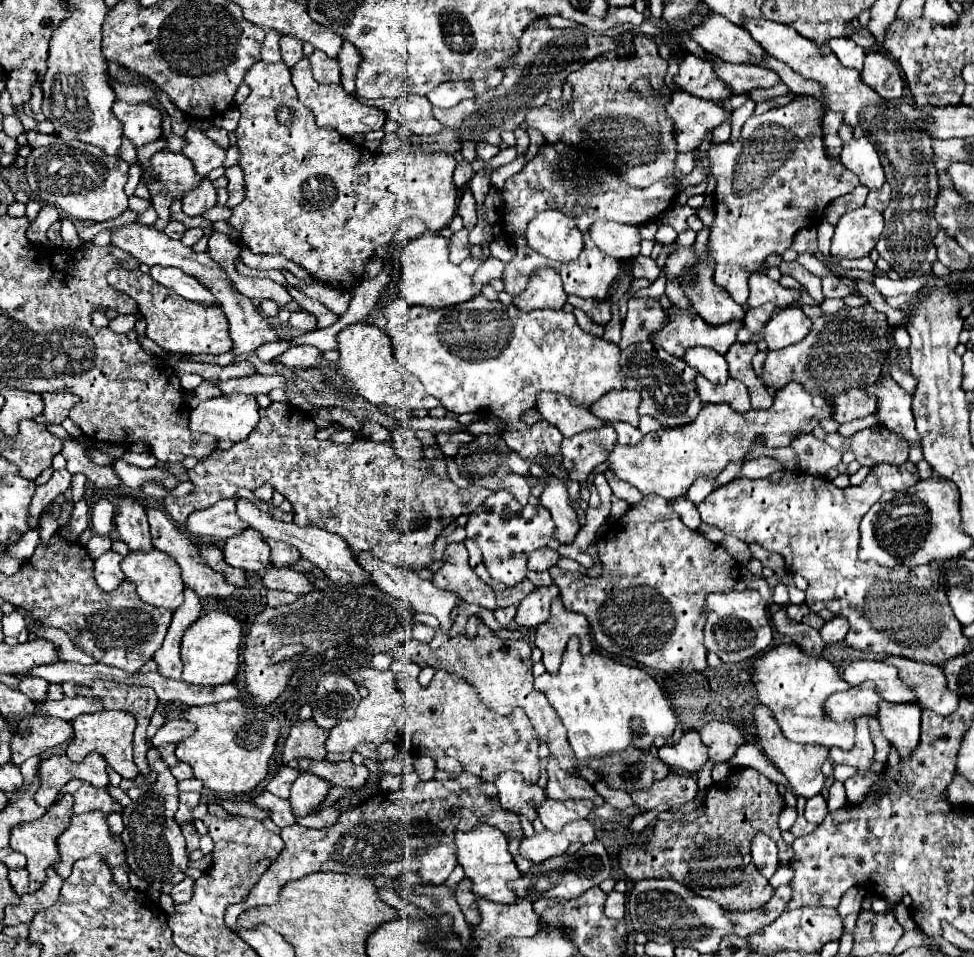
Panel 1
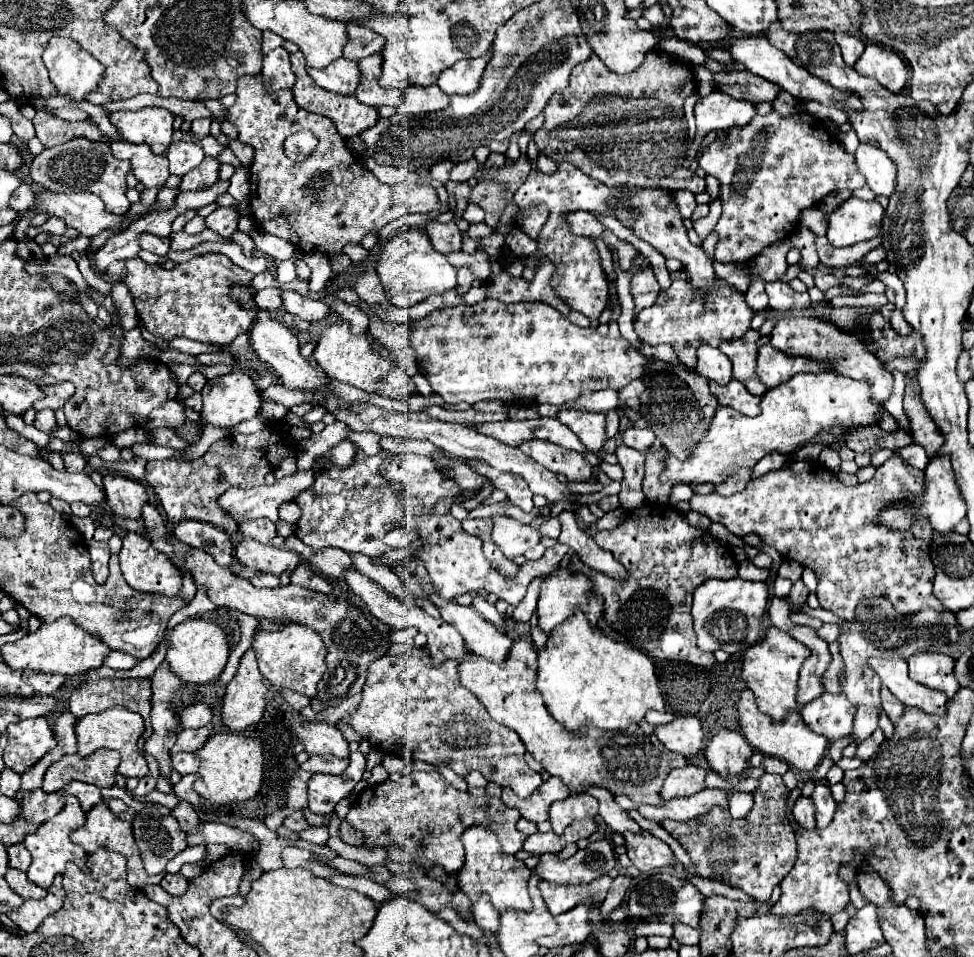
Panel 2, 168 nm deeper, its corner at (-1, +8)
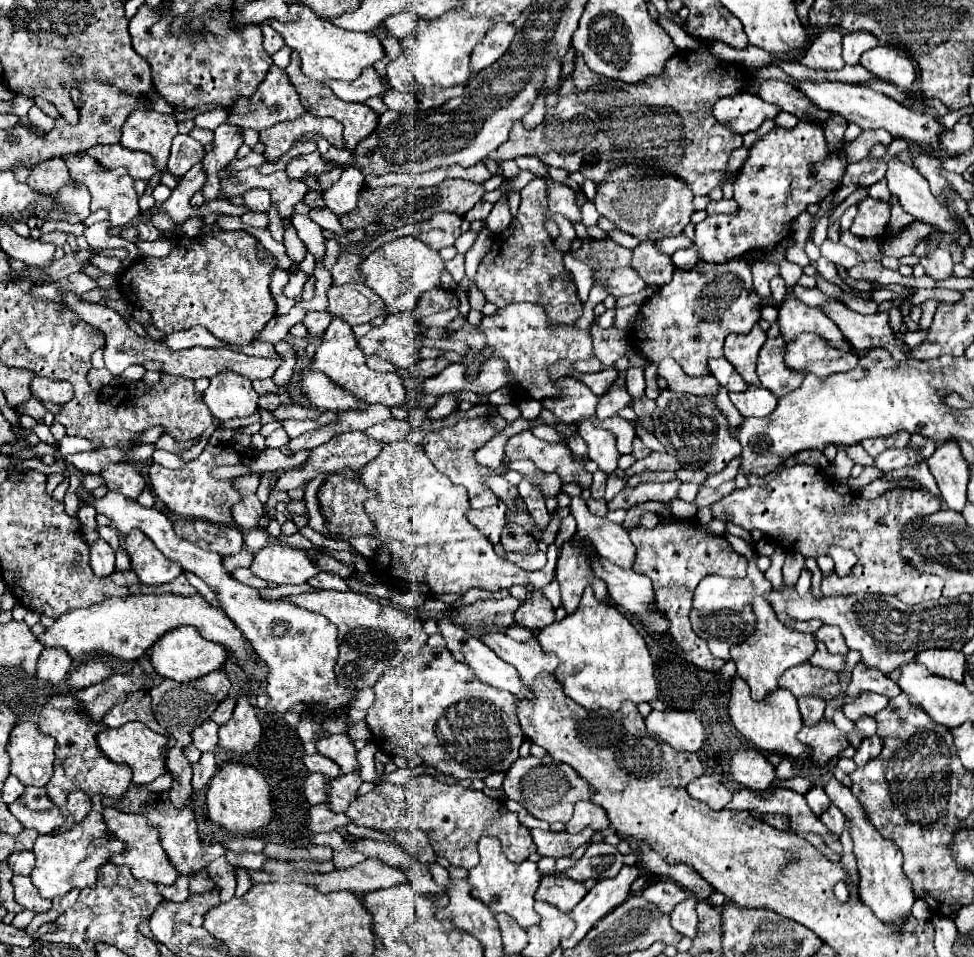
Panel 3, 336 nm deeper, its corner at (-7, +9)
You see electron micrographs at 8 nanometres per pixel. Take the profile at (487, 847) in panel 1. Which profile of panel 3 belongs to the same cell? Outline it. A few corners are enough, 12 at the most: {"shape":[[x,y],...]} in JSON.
{"shape":[[497,838],[479,840],[467,880],[493,914],[539,924],[537,864],[507,860]]}

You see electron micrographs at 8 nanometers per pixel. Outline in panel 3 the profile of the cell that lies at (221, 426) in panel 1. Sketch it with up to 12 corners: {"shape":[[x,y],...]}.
{"shape":[[237,372],[213,376],[203,400],[217,420],[251,416],[259,394]]}

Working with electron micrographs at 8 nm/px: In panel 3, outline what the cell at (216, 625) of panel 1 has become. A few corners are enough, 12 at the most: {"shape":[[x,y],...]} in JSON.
{"shape":[[193,626],[163,634],[151,664],[163,678],[197,680],[223,668],[227,650]]}

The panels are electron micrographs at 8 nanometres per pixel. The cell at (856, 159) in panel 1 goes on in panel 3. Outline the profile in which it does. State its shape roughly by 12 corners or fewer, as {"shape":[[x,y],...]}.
{"shape":[[893,156],[885,180],[913,218],[955,232],[947,208],[933,198],[927,180]]}

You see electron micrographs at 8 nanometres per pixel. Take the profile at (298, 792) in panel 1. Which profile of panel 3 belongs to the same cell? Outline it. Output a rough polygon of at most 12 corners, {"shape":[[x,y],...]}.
{"shape":[[359,772],[343,774],[327,784],[327,804],[345,812],[357,798]]}

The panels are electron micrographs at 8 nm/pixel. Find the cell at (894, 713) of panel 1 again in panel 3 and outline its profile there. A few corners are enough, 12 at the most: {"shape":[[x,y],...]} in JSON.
{"shape":[[861,662],[853,670],[847,702],[859,692],[887,698],[901,694],[889,676],[869,670]]}

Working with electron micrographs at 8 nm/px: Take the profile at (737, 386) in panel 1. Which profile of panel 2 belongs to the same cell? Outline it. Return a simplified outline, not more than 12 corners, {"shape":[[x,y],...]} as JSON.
{"shape":[[739,381],[709,387],[719,405],[729,405],[747,417],[761,413],[761,397]]}

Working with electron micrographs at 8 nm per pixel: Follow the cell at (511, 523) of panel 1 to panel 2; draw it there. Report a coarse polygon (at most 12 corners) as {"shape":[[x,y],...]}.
{"shape":[[493,519],[493,543],[507,559],[533,549],[533,525]]}

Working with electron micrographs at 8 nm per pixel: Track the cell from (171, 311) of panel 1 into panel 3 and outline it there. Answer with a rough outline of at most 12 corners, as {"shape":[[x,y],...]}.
{"shape":[[245,230],[119,274],[161,334],[245,346],[275,316]]}

